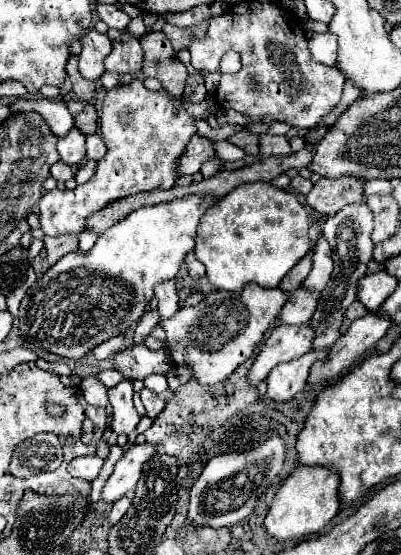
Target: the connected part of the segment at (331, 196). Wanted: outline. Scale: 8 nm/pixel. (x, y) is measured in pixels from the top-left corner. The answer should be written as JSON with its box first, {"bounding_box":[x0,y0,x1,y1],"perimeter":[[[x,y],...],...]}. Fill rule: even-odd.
{"bounding_box":[306,177,364,217],"perimeter":[[[340,177],[340,179],[320,179],[318,183],[314,183],[314,187],[312,187],[312,191],[306,195],[306,203],[312,207],[312,209],[316,209],[318,213],[322,213],[322,215],[326,215],[326,217],[332,217],[334,213],[338,213],[342,207],[346,207],[346,205],[350,205],[350,203],[362,203],[364,201],[364,195],[362,195],[362,199],[354,199],[354,193],[362,193],[362,181],[360,179],[356,179],[356,177]]]}

